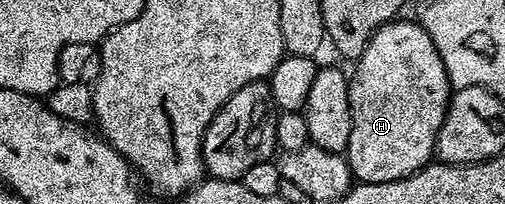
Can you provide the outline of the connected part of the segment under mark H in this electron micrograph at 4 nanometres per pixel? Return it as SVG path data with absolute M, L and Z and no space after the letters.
M398 18L396 20L388 20L382 28L375 30L371 42L367 42L367 50L363 50L363 54L355 62L354 68L357 69L351 72L349 81L349 101L351 102L353 125L351 126L351 138L349 139L349 147L347 149L349 169L353 171L354 181L363 184L378 184L379 182L395 182L396 180L415 175L419 169L425 167L426 164L434 159L437 150L437 135L445 121L451 95L449 72L443 66L443 58L435 46L431 34L427 34L427 30L416 19L404 20L404 18Z

